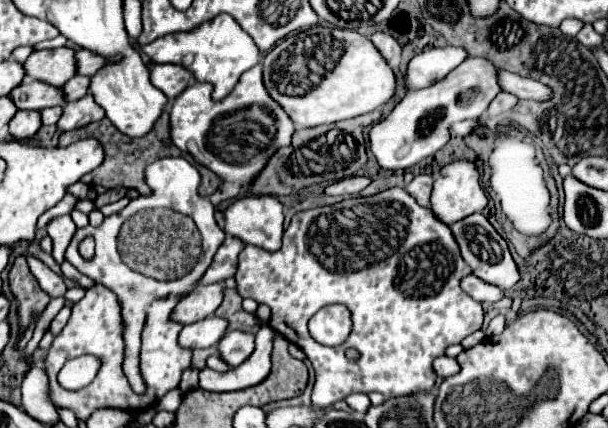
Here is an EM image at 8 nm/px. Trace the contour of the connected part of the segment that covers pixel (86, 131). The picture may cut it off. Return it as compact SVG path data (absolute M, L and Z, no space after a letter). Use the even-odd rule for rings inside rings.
M162 113L162 117L158 119L158 125L154 125L152 133L146 133L146 137L126 137L124 133L120 133L116 127L112 127L112 123L108 119L90 123L82 129L74 129L74 131L66 131L58 137L58 145L66 147L72 145L78 139L98 139L104 147L104 163L94 169L94 183L102 185L104 189L116 189L116 187L126 187L126 189L138 189L140 195L150 195L150 187L144 181L144 169L146 165L150 165L152 161L158 159L158 129L168 129L168 113Z

